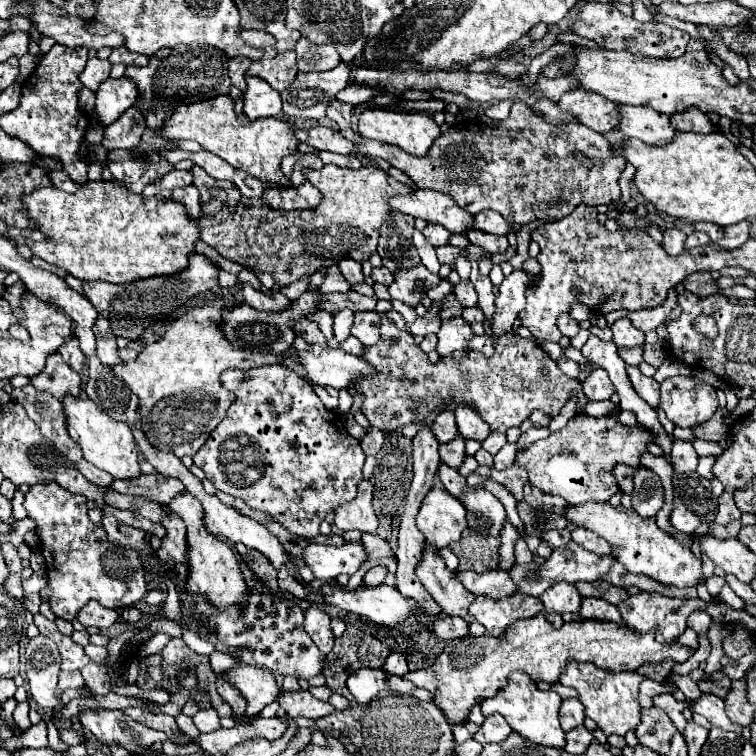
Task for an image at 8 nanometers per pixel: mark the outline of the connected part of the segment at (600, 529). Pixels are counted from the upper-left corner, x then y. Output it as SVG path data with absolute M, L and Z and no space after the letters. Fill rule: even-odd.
M588 501L584 505L566 507L564 517L570 525L588 529L596 533L598 537L606 539L612 547L612 555L636 575L652 577L654 581L662 585L674 585L674 587L696 587L702 579L702 563L692 555L692 551L684 545L680 545L674 537L664 533L654 519L642 519L634 509L612 507L610 503L596 503Z

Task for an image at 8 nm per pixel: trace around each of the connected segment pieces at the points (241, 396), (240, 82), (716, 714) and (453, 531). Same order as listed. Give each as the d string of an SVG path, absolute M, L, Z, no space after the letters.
M264 365L250 371L228 369L222 373L220 381L226 389L234 391L236 401L194 455L194 465L206 473L206 479L210 479L218 491L240 497L248 507L268 513L288 531L314 539L320 535L320 523L326 515L356 497L366 461L360 441L344 429L342 417L336 411L324 407L312 385L284 365Z
M234 57L230 59L230 65L228 65L228 73L230 73L230 79L232 79L232 85L238 87L240 91L246 89L246 81L244 81L244 75L246 75L246 69L250 67L250 59L248 57Z
M702 693L696 701L690 701L690 703L692 703L692 711L704 715L714 727L720 727L724 731L734 731L734 733L742 731L740 725L734 725L726 717L726 713L724 713L724 701L720 697L716 697L714 693Z
M432 487L418 511L416 527L432 545L440 545L440 549L450 547L450 543L462 539L462 533L468 527L464 505L446 489Z

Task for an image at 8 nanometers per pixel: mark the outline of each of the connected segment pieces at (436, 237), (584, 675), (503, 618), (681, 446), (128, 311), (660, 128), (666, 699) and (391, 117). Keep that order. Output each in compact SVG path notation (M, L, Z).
M428 223L422 233L424 233L424 237L426 237L434 247L446 245L446 243L448 243L448 237L452 235L452 233L448 233L448 229L444 229L442 225L436 225L436 223Z
M570 661L566 673L560 677L562 685L570 685L578 691L578 699L586 707L586 715L598 723L604 735L624 735L630 729L636 729L640 723L640 705L638 705L638 685L644 677L640 673L612 673L600 669L592 663Z
M516 593L506 599L490 599L476 597L470 605L470 615L486 627L490 635L504 635L504 631L516 621L524 617L534 617L544 611L544 603L538 597Z
M676 439L674 445L672 445L670 463L672 463L676 473L690 473L690 471L694 471L696 465L698 465L698 455L696 455L692 443Z
M192 253L188 261L188 269L184 273L176 273L176 277L148 277L144 281L130 281L128 285L112 285L104 281L90 281L84 283L84 297L96 307L98 315L110 323L110 329L116 337L126 337L128 341L140 337L148 327L156 325L158 321L176 319L176 309L188 303L188 297L198 293L206 293L218 287L218 273L220 267L212 263L210 257L202 253Z
M618 105L618 125L626 137L636 137L648 145L666 145L674 137L674 129L670 125L668 115L656 113L648 107L634 105Z
M670 693L656 695L656 697L652 697L652 701L654 701L656 707L660 707L660 709L672 719L672 723L674 723L674 727L676 727L678 731L684 731L684 727L686 727L686 719L684 719L682 711L688 707L686 701L676 701Z
M366 109L366 111L362 111L362 115L358 119L358 133L362 137L368 137L368 139L398 145L400 149L404 149L404 151L408 151L408 153L412 153L416 157L424 157L428 153L428 149L432 147L432 143L436 141L436 137L440 137L442 131L436 125L436 121L432 119L432 115L428 115L428 113Z

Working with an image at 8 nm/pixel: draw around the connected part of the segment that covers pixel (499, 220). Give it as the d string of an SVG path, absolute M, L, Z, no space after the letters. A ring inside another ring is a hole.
M480 211L472 217L472 221L476 221L476 229L484 231L484 233L496 233L496 235L506 235L510 229L518 231L520 225L506 221L500 213L496 211Z

